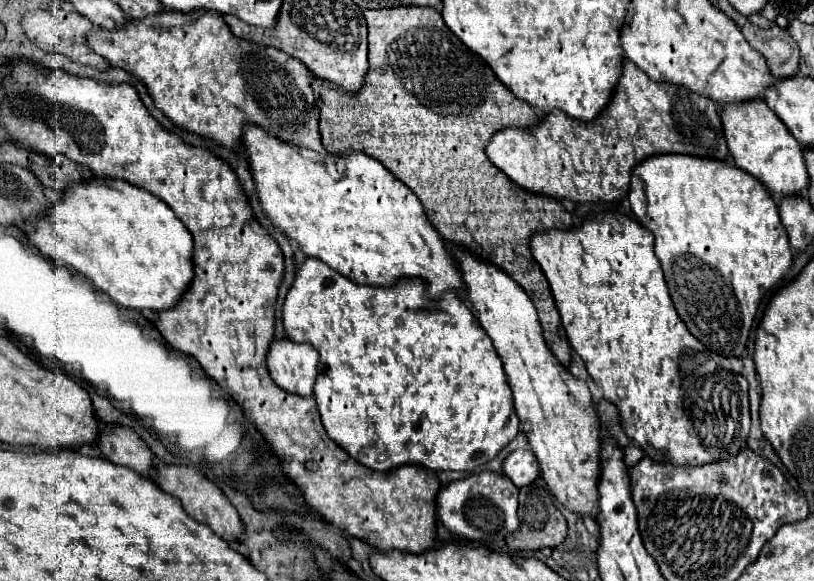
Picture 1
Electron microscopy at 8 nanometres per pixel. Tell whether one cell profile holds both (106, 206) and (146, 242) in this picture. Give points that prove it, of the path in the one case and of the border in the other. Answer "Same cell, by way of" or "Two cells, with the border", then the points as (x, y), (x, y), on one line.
Same cell, by way of (143, 240)

